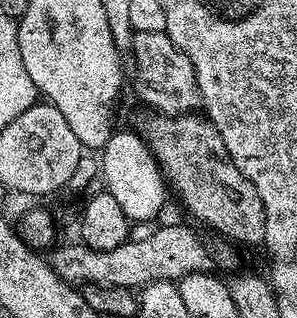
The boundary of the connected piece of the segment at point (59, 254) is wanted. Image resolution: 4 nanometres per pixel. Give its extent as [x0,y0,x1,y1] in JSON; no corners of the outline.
[47,225,173,289]

